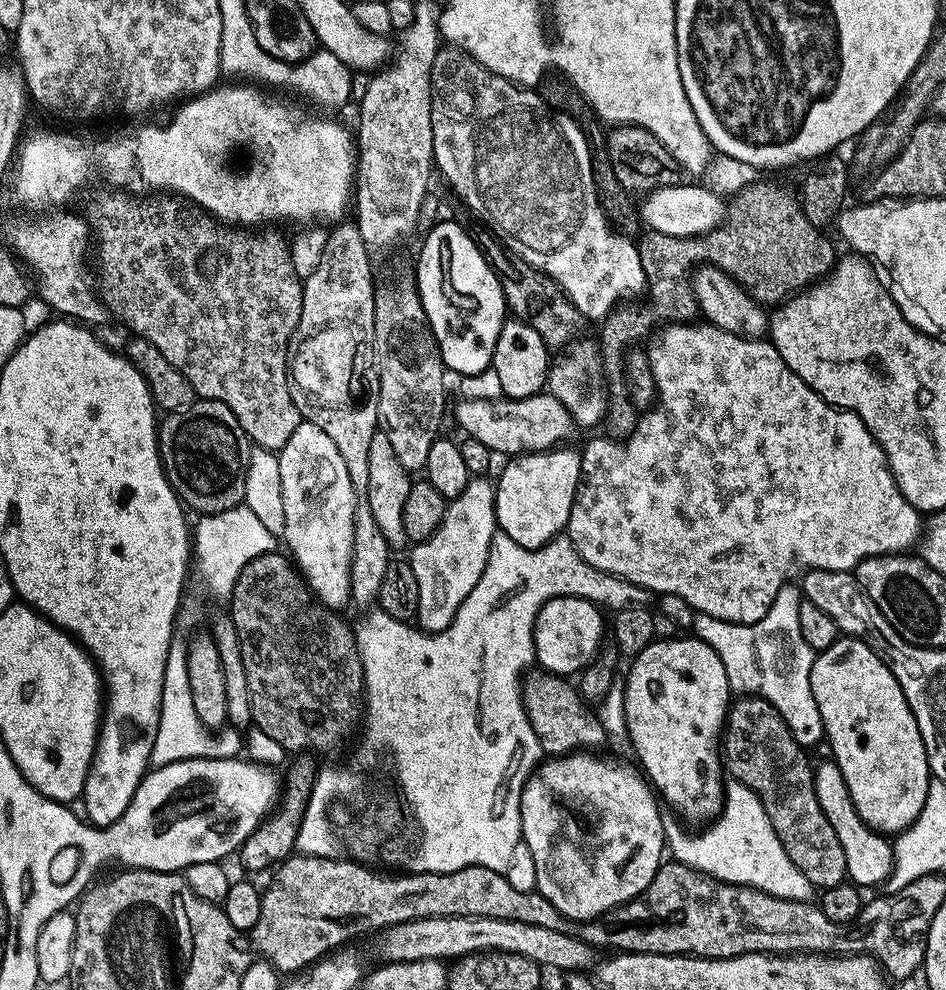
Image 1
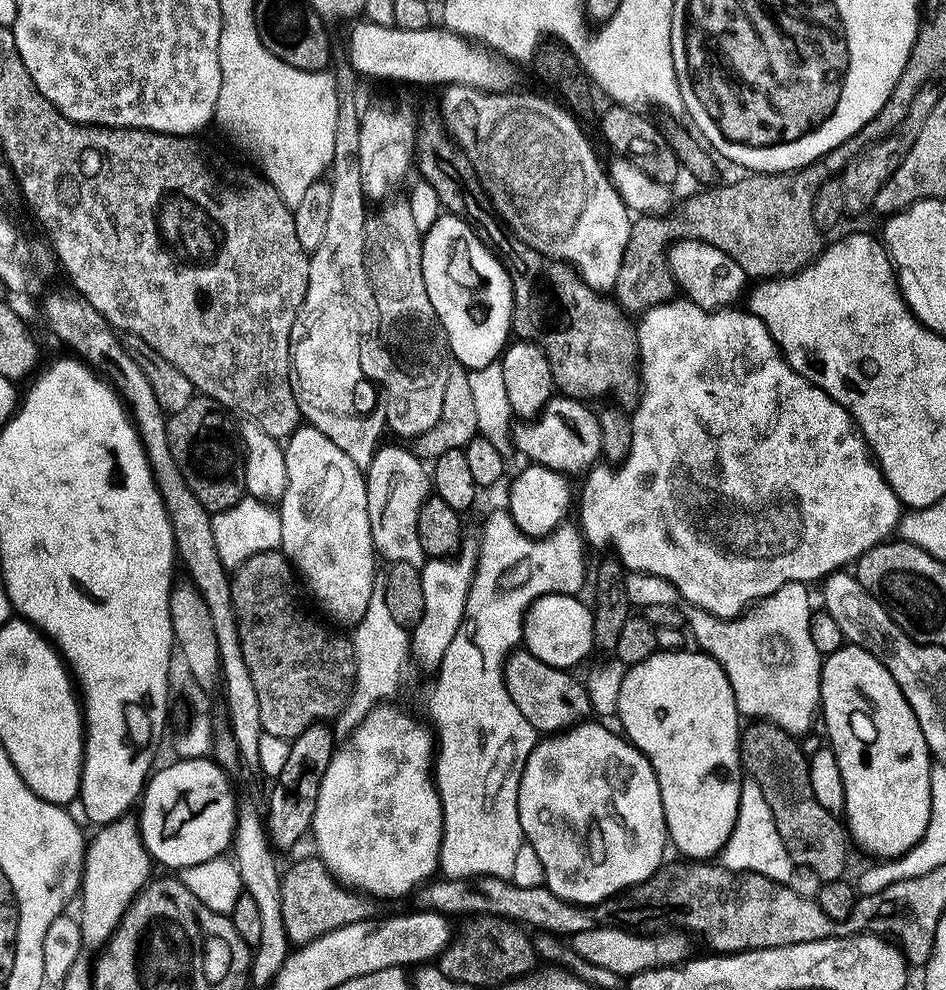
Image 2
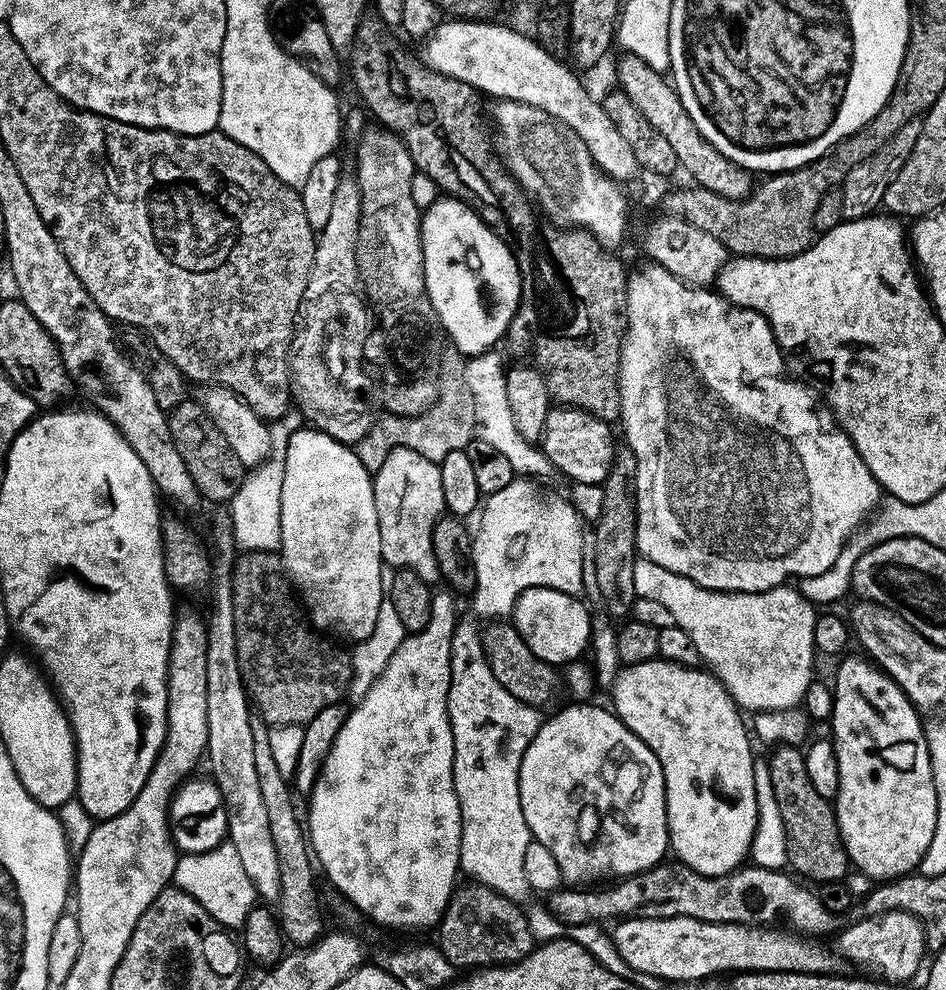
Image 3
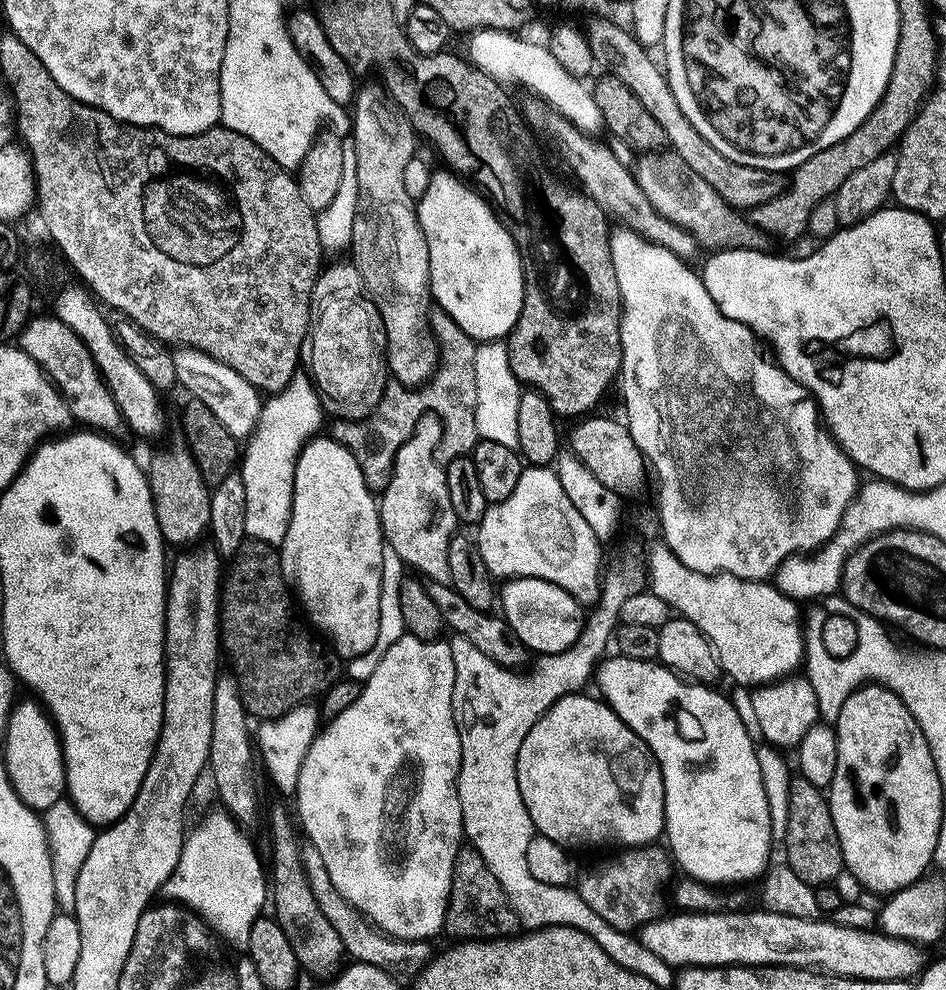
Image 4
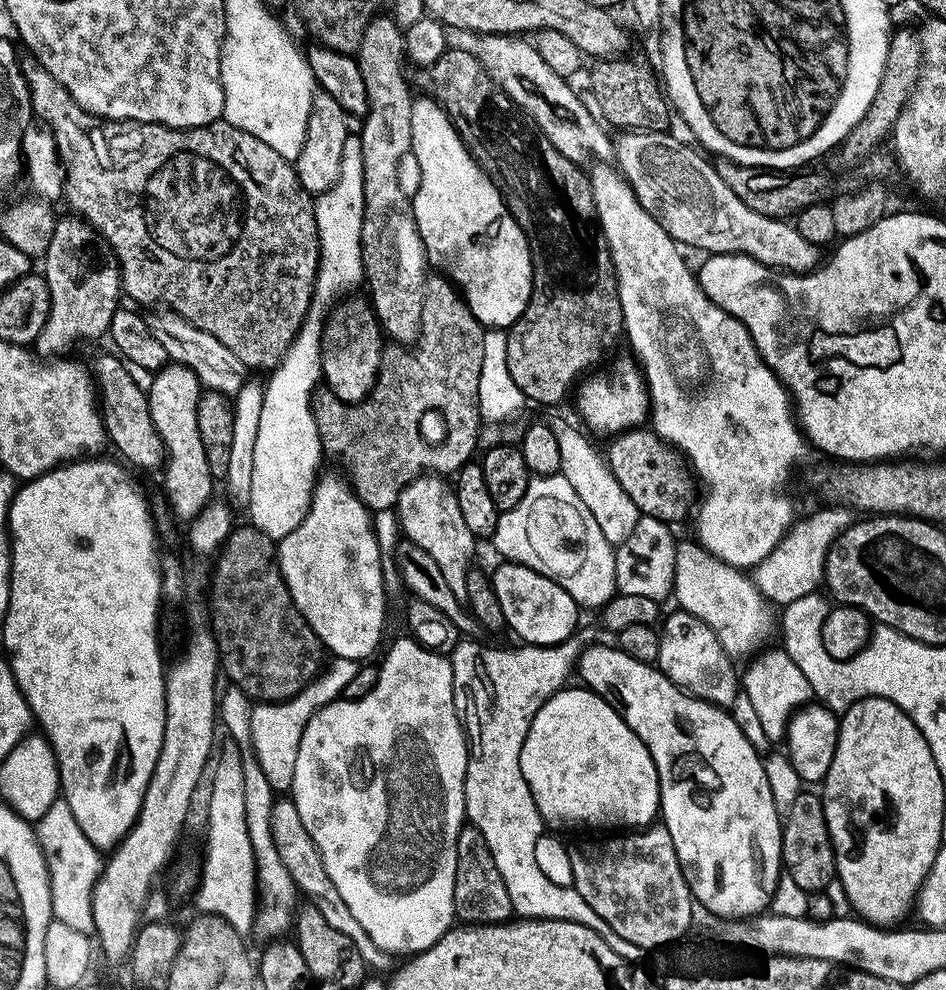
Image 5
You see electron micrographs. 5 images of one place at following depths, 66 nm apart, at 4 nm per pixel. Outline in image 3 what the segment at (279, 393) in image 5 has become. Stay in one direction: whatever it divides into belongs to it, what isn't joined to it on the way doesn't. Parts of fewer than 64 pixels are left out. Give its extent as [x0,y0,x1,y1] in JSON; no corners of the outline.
[230,414,301,552]

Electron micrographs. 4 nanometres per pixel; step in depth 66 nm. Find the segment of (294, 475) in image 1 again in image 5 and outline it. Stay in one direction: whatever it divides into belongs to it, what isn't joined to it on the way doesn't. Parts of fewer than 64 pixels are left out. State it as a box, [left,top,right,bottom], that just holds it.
[278,476,388,662]

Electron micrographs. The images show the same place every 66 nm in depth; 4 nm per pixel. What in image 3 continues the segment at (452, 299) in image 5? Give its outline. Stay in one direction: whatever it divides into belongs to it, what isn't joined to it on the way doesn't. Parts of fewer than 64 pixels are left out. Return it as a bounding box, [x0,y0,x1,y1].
[357,381,477,474]

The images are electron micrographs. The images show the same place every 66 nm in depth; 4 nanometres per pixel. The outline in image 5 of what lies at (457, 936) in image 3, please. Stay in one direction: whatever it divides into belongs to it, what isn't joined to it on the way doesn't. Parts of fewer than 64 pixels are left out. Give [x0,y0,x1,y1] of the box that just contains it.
[454,826,513,926]

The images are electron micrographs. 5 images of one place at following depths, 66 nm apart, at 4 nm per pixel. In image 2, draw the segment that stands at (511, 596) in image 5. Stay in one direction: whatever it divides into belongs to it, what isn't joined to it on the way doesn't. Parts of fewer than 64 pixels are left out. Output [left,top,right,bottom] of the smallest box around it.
[523,596,595,670]

